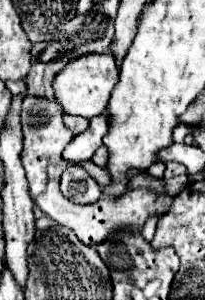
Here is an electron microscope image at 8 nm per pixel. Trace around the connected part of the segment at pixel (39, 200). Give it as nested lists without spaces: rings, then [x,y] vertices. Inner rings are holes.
[[[25,95],[23,111],[21,111],[21,127],[23,127],[23,153],[21,153],[21,161],[23,161],[23,167],[27,171],[27,179],[29,179],[29,189],[31,189],[33,201],[39,205],[39,209],[45,215],[55,219],[59,225],[65,225],[65,227],[73,229],[77,233],[79,241],[83,241],[85,245],[103,243],[105,239],[109,239],[109,235],[115,235],[117,231],[141,233],[147,217],[151,217],[151,215],[157,215],[157,217],[165,215],[170,210],[173,197],[179,194],[189,183],[186,174],[169,179],[164,178],[165,191],[163,180],[154,179],[147,172],[139,173],[139,171],[131,169],[129,171],[129,176],[131,177],[129,193],[125,197],[119,197],[119,199],[101,197],[93,205],[75,205],[67,197],[63,197],[63,193],[60,191],[60,178],[63,171],[67,167],[79,165],[88,171],[100,187],[105,187],[111,183],[107,168],[99,167],[92,161],[81,163],[67,163],[67,161],[63,161],[61,153],[69,145],[69,141],[73,139],[73,131],[65,127],[65,123],[63,123],[63,107],[57,101]]]

